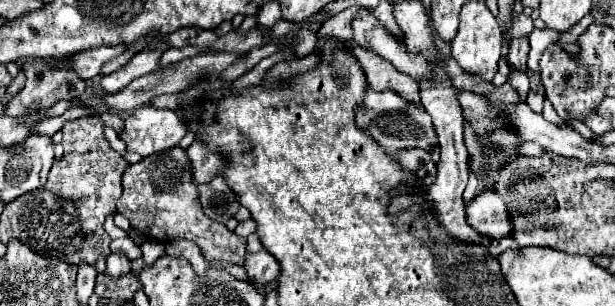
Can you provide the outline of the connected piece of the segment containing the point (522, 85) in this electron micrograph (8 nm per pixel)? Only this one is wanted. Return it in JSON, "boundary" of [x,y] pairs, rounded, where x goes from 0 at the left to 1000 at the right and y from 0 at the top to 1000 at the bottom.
{"boundary":[[[839,229],[833,248],[826,248],[826,261],[829,261],[833,288],[836,288],[836,294],[842,294],[846,327],[855,327],[855,314],[859,314],[859,288],[862,288],[862,275],[859,275],[859,248],[855,248],[852,235]]]}

